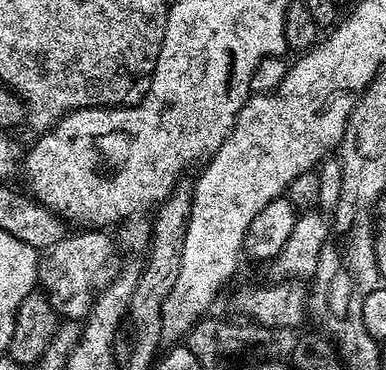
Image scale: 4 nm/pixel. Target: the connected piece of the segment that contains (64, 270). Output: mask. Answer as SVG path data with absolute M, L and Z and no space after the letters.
M87 232L91 233L79 233L76 237L66 235L39 258L38 284L42 292L51 298L55 312L67 319L86 318L93 300L91 288L99 273L106 271L107 264L115 253L115 245L106 237L106 232Z

